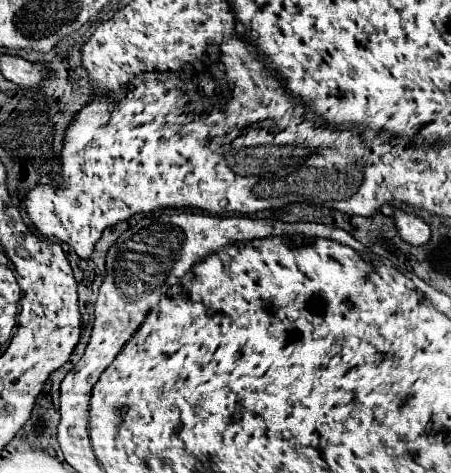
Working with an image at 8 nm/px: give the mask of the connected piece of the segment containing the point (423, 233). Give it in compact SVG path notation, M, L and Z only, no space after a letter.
M395 211L395 225L399 229L399 235L405 243L413 247L421 247L429 243L431 229L425 221L421 221L415 213L405 213L405 211Z

